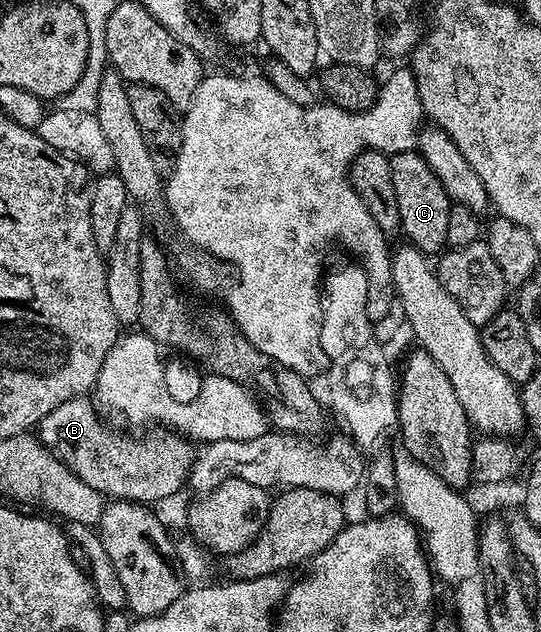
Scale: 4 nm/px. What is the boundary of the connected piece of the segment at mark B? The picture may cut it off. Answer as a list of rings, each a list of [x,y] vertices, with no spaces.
[[[88,397],[62,401],[58,409],[42,417],[38,438],[74,474],[82,477],[90,489],[98,489],[100,495],[113,500],[129,499],[132,503],[157,505],[189,482],[198,454],[193,440],[171,429],[156,429],[153,435],[131,439],[100,423],[99,413],[97,404]]]

